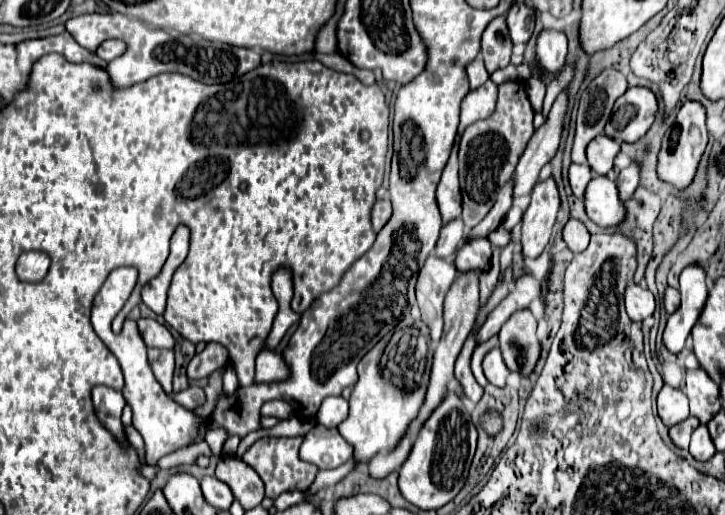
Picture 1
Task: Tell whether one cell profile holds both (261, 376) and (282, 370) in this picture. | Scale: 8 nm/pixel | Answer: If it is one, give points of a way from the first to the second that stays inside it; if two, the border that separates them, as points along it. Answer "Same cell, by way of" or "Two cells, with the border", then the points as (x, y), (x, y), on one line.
Same cell, by way of (272, 371)

